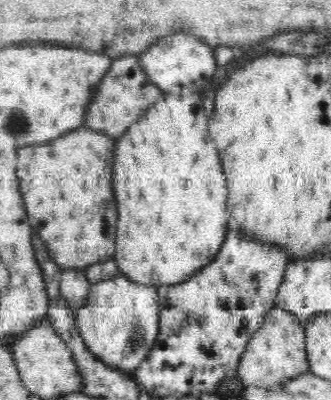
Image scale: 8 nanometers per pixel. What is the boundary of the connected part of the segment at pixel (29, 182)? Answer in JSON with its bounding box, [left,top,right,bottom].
[16,128,118,270]

